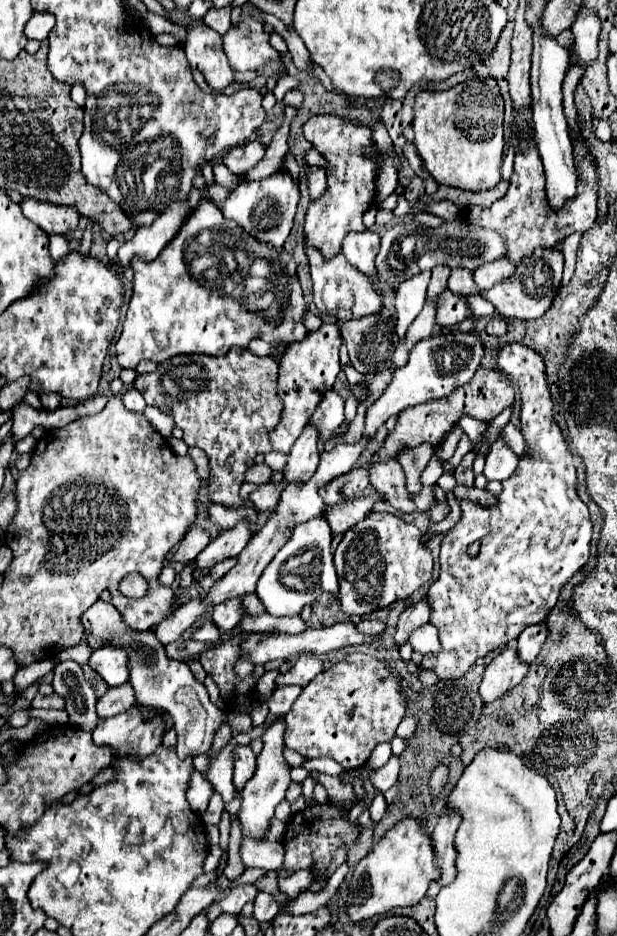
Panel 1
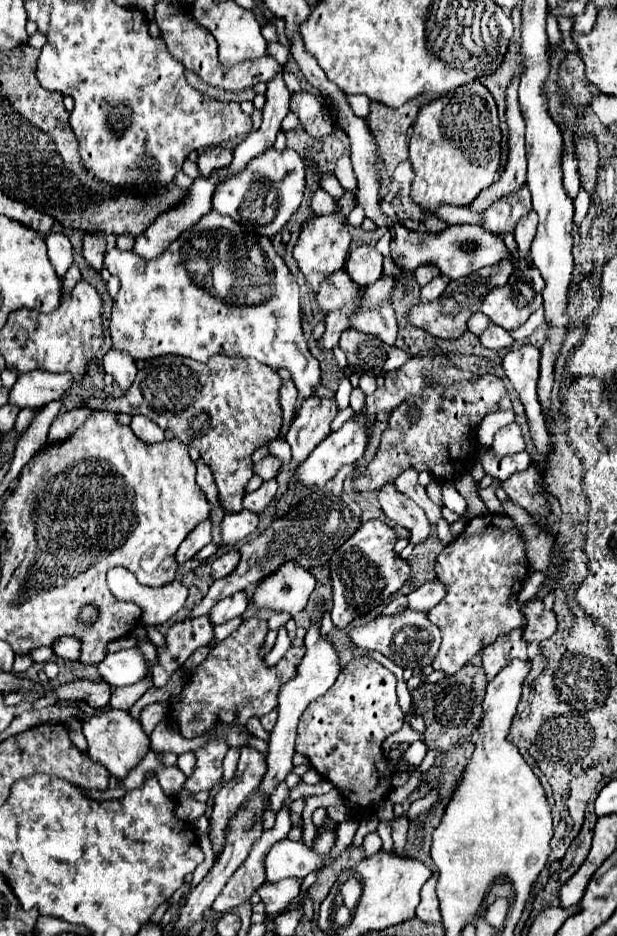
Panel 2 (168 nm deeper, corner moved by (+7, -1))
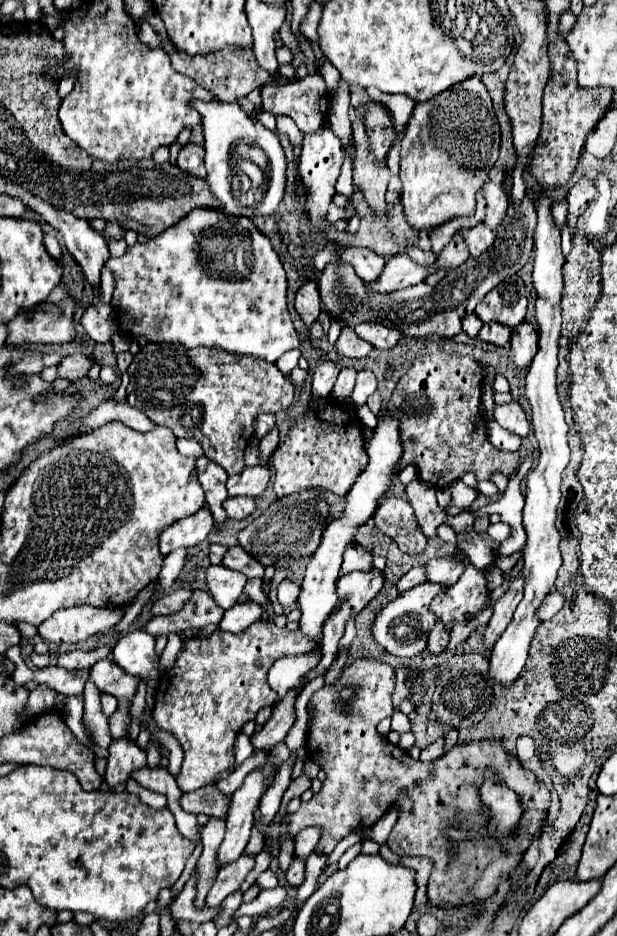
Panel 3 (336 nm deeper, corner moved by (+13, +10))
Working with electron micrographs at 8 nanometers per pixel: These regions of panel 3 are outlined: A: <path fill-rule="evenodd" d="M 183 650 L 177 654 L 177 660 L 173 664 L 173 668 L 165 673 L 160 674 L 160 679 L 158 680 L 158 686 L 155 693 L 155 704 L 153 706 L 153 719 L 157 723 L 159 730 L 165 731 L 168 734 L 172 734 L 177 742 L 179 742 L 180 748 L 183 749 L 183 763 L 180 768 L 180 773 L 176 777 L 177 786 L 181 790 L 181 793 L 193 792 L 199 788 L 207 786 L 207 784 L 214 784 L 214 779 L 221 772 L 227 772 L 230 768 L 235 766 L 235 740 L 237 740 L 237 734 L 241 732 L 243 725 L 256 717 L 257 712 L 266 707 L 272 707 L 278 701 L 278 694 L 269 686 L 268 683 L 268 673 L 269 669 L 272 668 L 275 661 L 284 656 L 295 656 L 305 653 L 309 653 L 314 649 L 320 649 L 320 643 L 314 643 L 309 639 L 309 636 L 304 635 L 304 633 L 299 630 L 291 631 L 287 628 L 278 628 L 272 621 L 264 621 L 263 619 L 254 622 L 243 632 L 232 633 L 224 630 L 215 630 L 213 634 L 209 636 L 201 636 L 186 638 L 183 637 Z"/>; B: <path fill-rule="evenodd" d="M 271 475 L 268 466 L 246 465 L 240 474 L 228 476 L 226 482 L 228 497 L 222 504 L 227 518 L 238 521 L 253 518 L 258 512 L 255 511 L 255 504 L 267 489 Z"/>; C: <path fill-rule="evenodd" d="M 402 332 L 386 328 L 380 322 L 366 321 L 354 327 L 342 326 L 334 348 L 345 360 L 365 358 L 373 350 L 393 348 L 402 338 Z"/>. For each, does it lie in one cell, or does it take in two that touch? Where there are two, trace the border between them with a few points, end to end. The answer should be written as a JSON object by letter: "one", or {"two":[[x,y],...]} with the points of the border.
{"A":"one","B":{"two":[[228,497],[232,495],[251,495],[257,500]]},"C":{"two":[[354,327],[354,331],[373,347]]}}

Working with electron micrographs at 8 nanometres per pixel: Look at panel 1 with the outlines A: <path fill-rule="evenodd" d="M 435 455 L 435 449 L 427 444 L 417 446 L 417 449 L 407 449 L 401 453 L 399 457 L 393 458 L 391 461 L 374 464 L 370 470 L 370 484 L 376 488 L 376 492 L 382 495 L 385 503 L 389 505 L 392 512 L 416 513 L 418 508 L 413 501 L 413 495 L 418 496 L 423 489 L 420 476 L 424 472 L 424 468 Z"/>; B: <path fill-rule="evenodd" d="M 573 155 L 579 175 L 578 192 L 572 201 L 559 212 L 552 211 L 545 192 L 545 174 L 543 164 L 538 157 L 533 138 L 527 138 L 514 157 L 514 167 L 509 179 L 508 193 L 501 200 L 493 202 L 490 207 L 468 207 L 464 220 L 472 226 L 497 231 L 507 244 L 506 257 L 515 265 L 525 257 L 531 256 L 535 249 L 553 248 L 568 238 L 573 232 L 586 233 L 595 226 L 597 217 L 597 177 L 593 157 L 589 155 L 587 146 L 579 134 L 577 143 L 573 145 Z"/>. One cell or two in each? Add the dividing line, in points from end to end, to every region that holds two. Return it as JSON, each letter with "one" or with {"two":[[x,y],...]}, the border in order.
{"A":{"two":[[397,458],[397,462],[404,472],[406,489],[412,495]]},"B":"one"}

